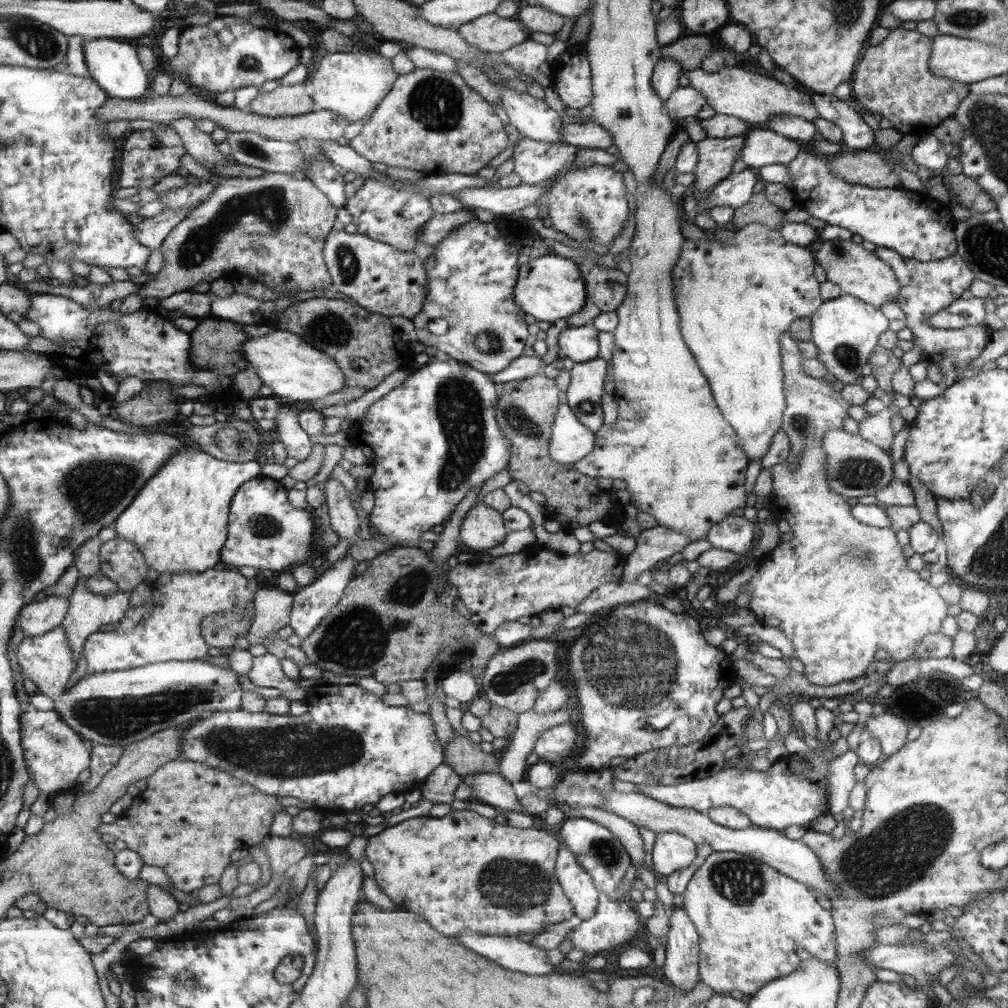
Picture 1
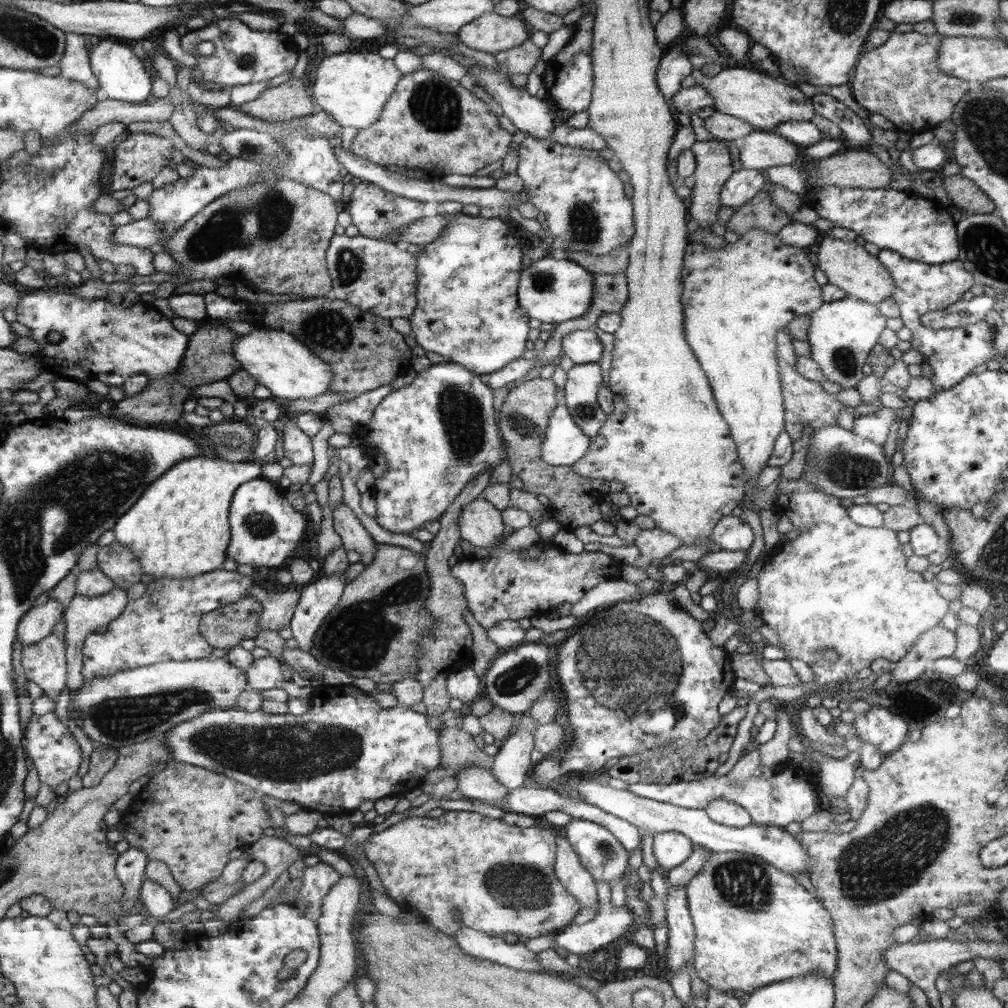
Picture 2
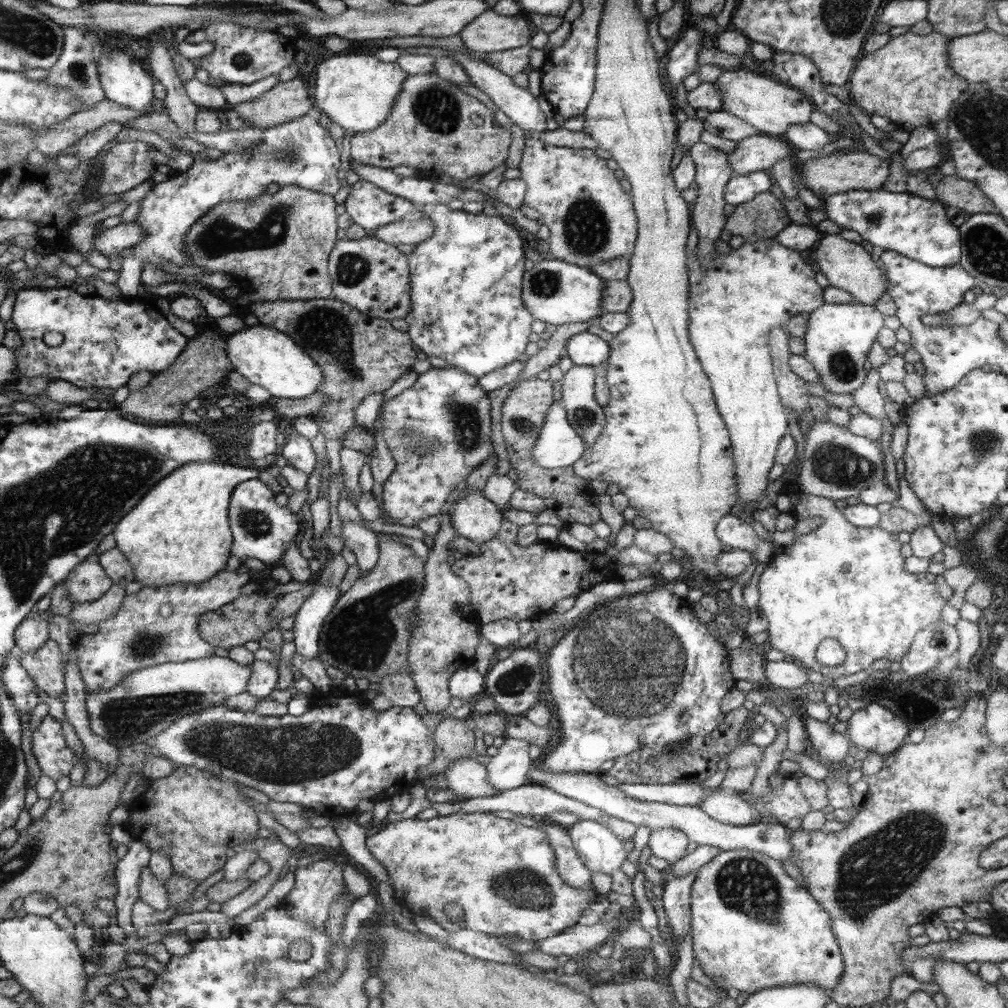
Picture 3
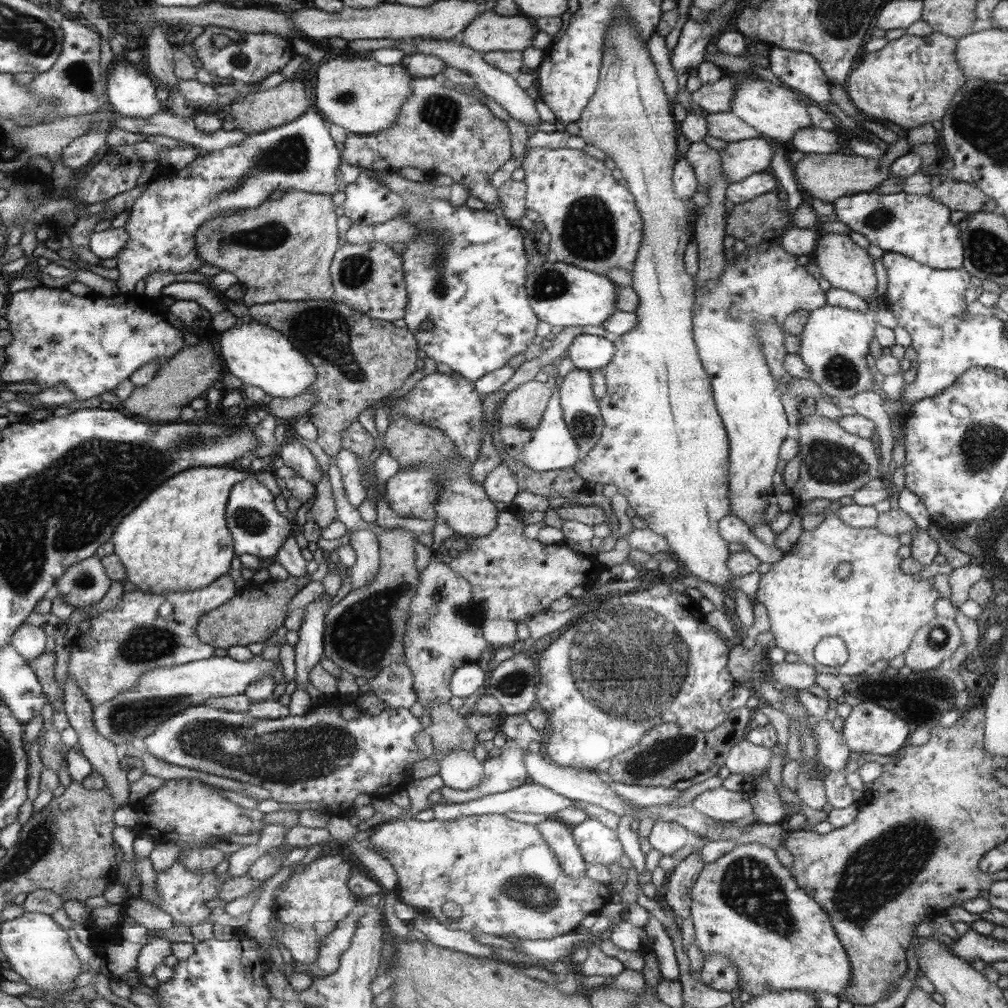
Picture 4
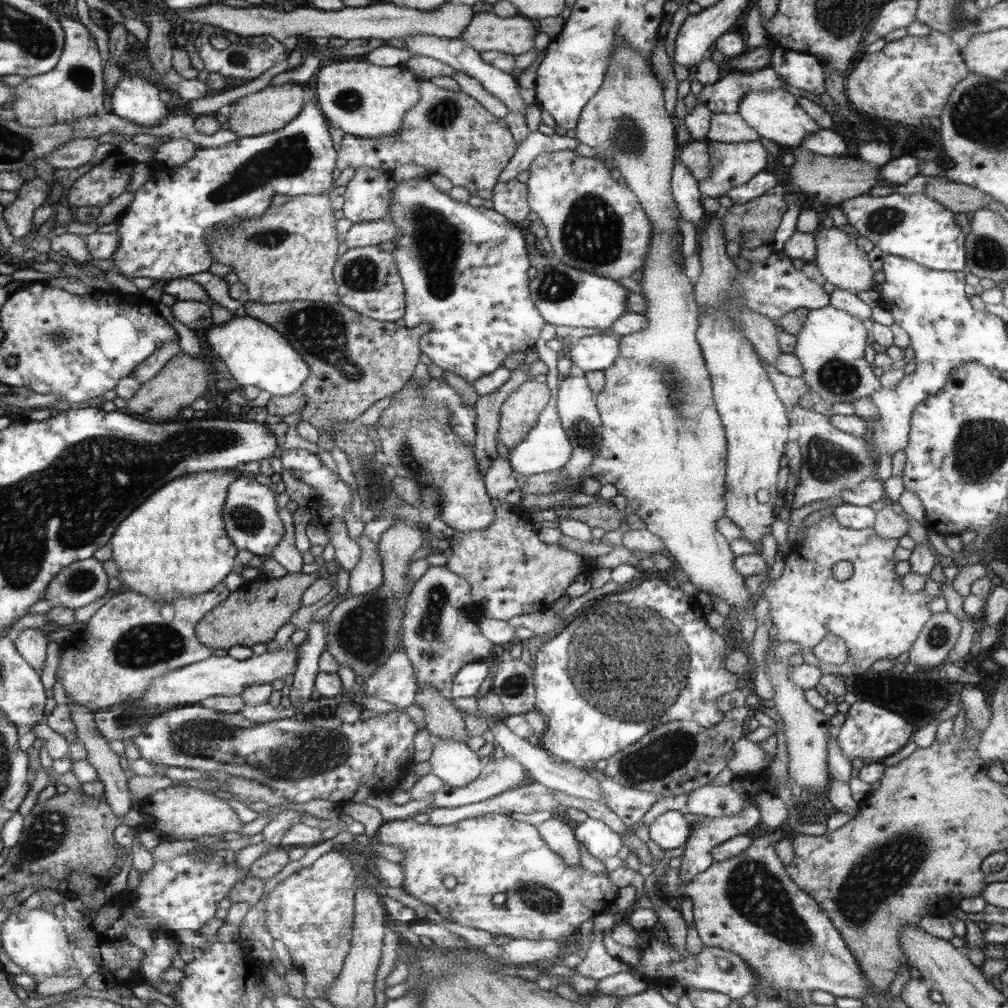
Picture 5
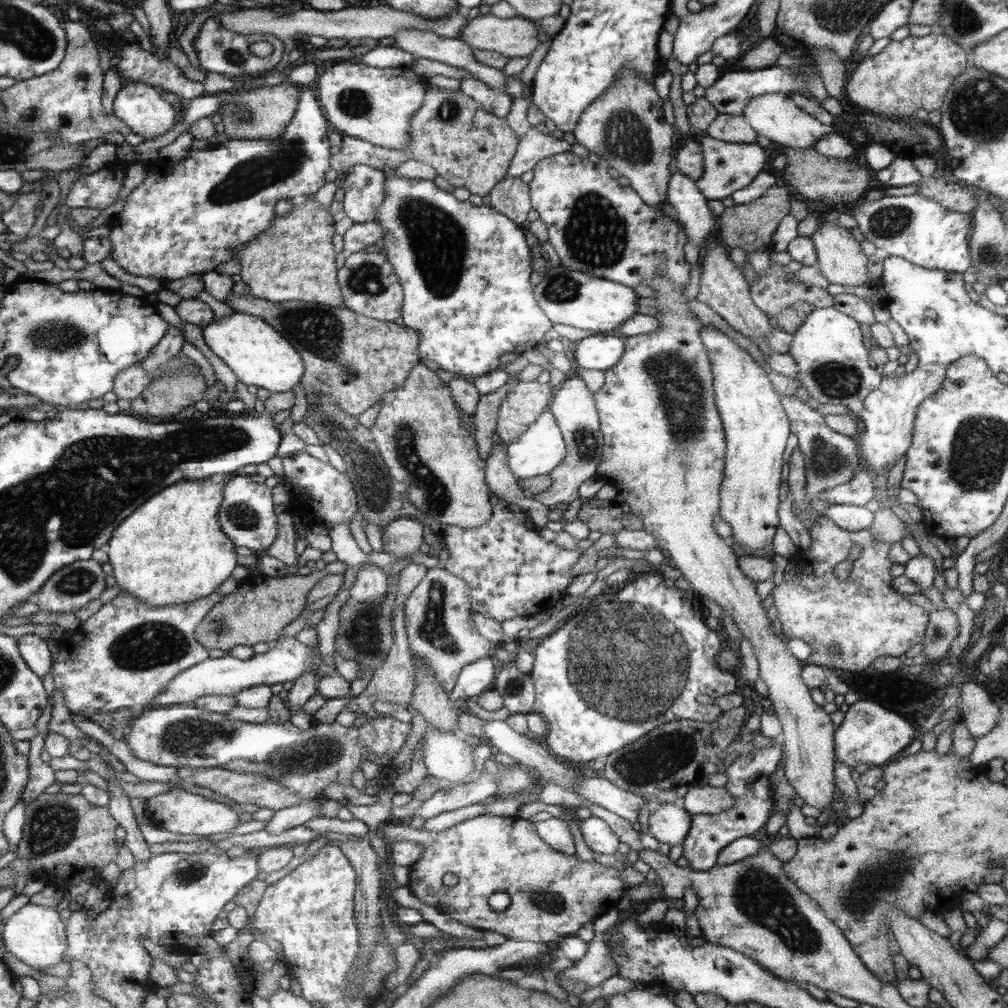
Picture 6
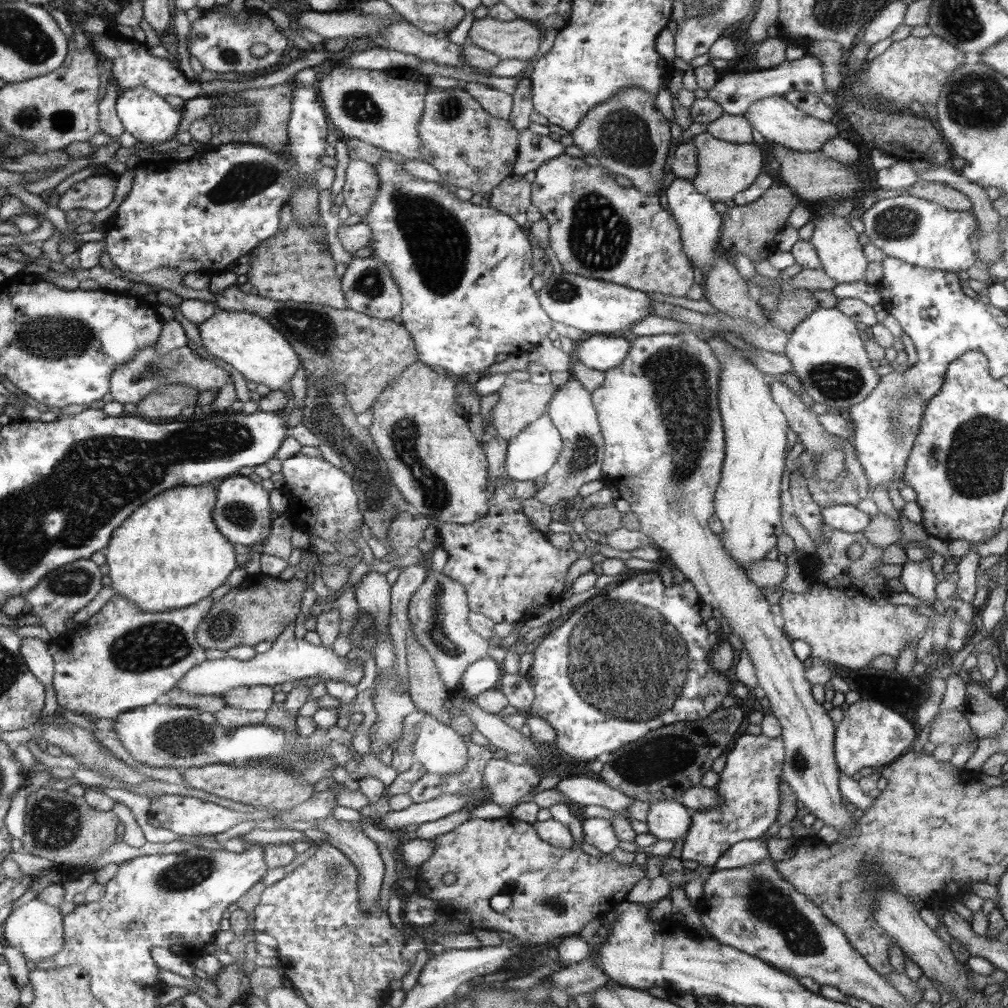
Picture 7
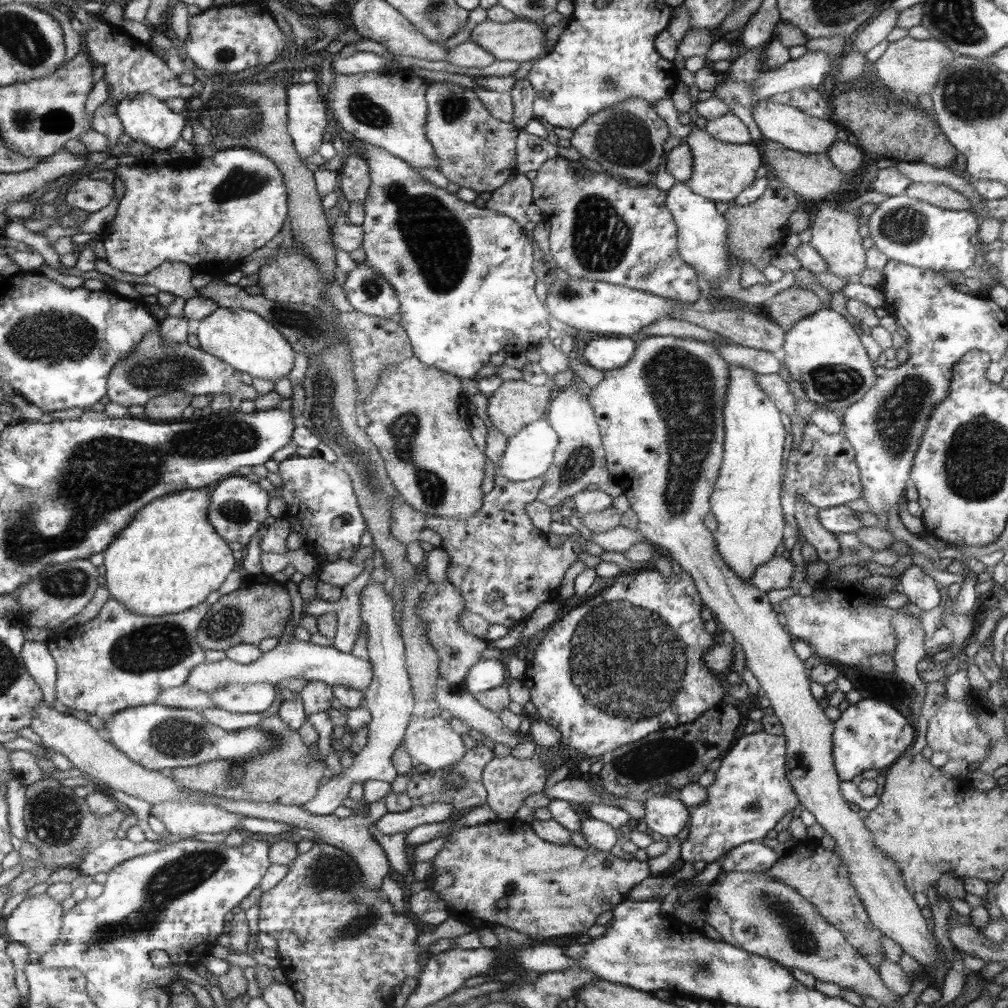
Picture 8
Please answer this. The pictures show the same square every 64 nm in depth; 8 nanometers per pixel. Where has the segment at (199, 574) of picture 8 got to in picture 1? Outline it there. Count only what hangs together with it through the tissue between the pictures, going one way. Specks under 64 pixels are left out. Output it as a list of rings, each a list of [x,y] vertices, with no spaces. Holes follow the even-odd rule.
[[[188,445],[186,451],[173,454],[168,463],[164,464],[164,467],[157,472],[156,476],[142,488],[142,494],[136,496],[136,499],[133,500],[127,511],[115,521],[114,530],[116,530],[117,536],[124,537],[126,540],[130,540],[138,545],[147,558],[149,568],[156,570],[156,572],[172,572],[172,574],[178,574],[178,572],[206,572],[213,569],[216,564],[220,564],[220,550],[222,550],[222,546],[224,546],[226,538],[228,538],[230,502],[233,502],[233,497],[242,484],[248,483],[252,478],[256,479],[258,474],[261,474],[260,468],[260,464],[257,461],[227,462],[226,460],[217,460],[214,456],[210,456],[210,454],[202,452],[202,450],[191,448]]]

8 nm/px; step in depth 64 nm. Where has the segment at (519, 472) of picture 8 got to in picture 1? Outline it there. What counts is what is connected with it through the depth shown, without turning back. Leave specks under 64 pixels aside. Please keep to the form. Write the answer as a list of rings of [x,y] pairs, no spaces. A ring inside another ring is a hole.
[[[561,404],[552,427],[551,460],[559,464],[579,463],[594,451],[596,442],[596,434],[576,418],[568,404]]]

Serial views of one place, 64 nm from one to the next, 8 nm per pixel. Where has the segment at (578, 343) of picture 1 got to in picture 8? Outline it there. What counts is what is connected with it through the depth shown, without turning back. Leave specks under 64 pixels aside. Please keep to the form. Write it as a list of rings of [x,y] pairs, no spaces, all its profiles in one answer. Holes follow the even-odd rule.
[[[598,335],[588,341],[578,355],[598,370],[616,370],[631,362],[637,346],[630,337]]]

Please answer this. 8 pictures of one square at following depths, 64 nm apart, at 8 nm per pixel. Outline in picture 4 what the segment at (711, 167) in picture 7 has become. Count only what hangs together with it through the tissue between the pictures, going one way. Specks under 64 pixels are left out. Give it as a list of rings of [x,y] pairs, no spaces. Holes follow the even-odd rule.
[[[766,137],[748,138],[748,140],[729,142],[726,147],[721,149],[720,157],[723,158],[724,176],[727,177],[728,183],[742,182],[744,178],[752,176],[754,173],[764,172],[772,160],[775,142]]]

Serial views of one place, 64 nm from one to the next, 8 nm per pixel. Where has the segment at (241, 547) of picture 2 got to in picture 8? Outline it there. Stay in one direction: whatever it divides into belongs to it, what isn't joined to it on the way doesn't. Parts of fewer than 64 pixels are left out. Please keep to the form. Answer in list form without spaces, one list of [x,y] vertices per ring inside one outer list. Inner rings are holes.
[[[239,474],[231,475],[227,480],[210,489],[211,508],[208,511],[208,518],[220,537],[228,542],[241,542],[248,545],[254,532],[258,532],[260,524],[268,518],[268,492],[262,490],[258,483],[250,482]]]

